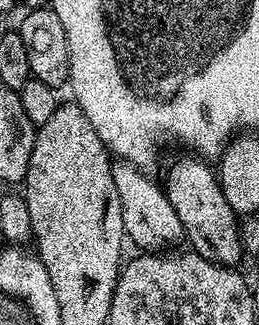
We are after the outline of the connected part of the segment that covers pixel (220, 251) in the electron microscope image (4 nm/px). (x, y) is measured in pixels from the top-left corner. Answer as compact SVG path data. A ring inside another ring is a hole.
M196 154L181 156L169 168L163 179L163 187L171 206L175 206L175 214L179 214L179 222L183 222L184 239L189 240L188 247L203 258L216 264L226 266L240 265L243 259L241 251L241 225L235 210L227 206L227 198L223 198L221 184L217 181L216 171L208 168L206 161Z

